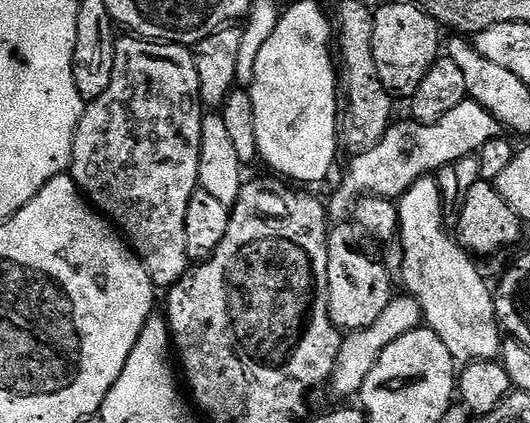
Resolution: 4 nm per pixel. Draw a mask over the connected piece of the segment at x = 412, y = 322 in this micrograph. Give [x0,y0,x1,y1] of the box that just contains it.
[330,294,421,397]

